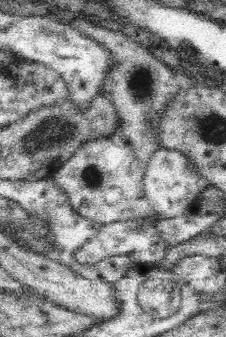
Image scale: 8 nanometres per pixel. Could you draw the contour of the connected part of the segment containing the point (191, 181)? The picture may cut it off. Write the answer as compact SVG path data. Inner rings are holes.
M160 148L151 157L144 174L144 189L151 208L158 219L170 219L184 212L192 205L192 201L200 194L200 191L210 183L199 173L196 167L190 166L188 158L179 151Z

